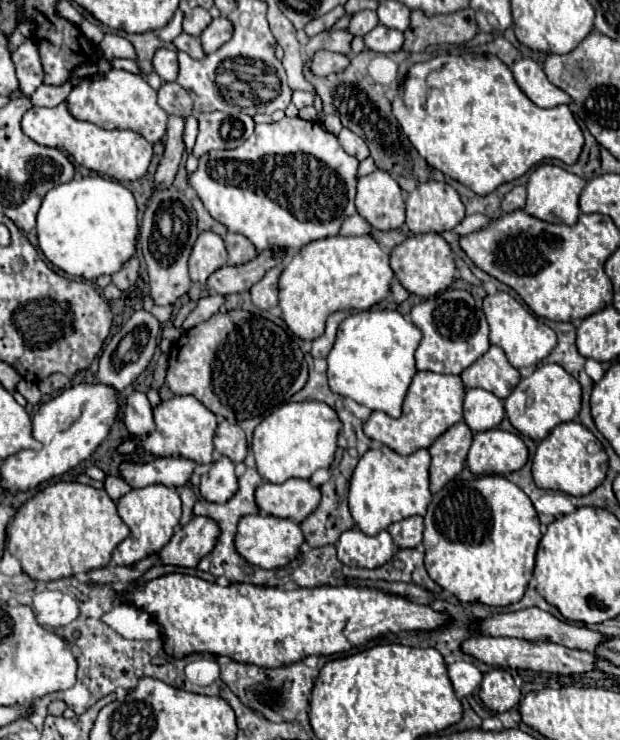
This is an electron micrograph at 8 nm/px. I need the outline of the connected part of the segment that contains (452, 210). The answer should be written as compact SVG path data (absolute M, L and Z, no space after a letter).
M428 180L418 184L406 200L406 224L414 234L440 234L456 228L462 218L464 204L458 192L446 182Z

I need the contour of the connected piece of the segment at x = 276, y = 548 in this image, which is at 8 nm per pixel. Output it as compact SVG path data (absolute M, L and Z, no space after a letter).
M244 516L238 524L236 534L236 550L250 562L260 568L280 568L292 562L300 554L300 546L304 544L304 534L300 530L300 524L294 520L284 520L276 516Z

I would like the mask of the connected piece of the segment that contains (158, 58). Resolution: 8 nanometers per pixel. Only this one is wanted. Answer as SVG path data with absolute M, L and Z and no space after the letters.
M158 48L156 54L154 54L154 70L158 72L158 76L162 80L176 80L178 76L178 62L176 62L176 50L170 50L170 48Z

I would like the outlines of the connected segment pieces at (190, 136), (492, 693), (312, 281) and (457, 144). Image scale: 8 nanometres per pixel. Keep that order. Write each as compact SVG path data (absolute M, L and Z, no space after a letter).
M188 116L188 118L186 118L186 130L184 130L184 144L186 144L188 150L192 150L194 142L196 142L196 134L198 134L196 116Z
M494 668L484 674L482 686L480 686L480 700L492 710L492 712L506 712L514 708L520 702L520 688L514 684L514 678L510 672L502 668Z
M328 236L322 240L308 242L302 250L298 250L280 276L280 308L282 318L288 328L304 338L314 340L324 334L326 318L336 310L368 310L374 304L386 300L390 296L390 284L394 280L394 272L390 268L390 254L374 240L374 236Z
M436 56L428 62L414 64L402 84L399 95L392 101L392 112L400 122L412 146L426 162L446 176L468 186L484 196L500 184L512 182L536 166L540 160L556 158L564 164L574 164L582 152L584 136L566 104L558 108L536 106L516 84L510 68L496 56Z

